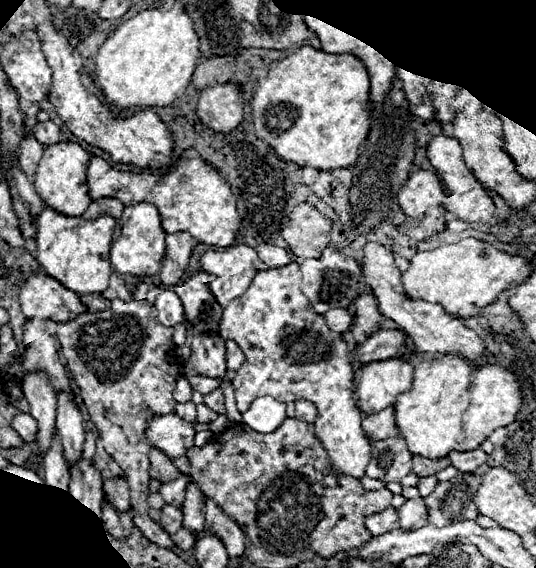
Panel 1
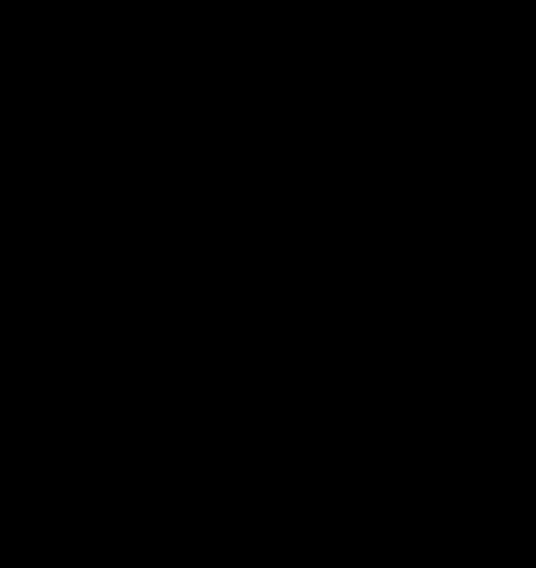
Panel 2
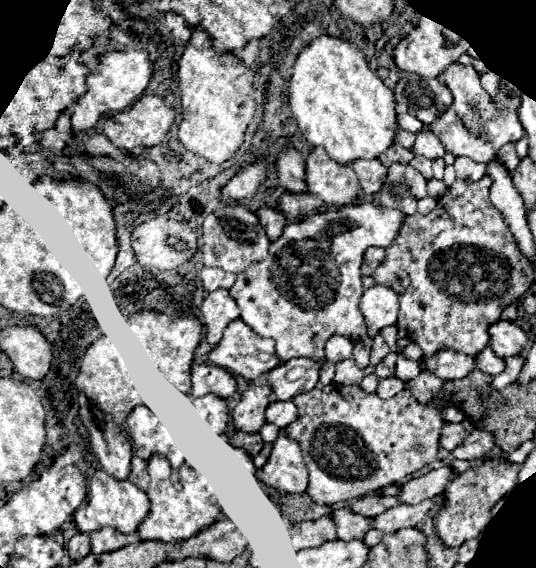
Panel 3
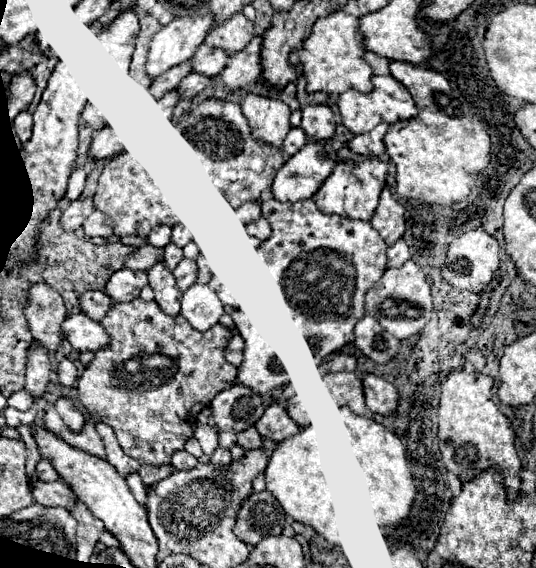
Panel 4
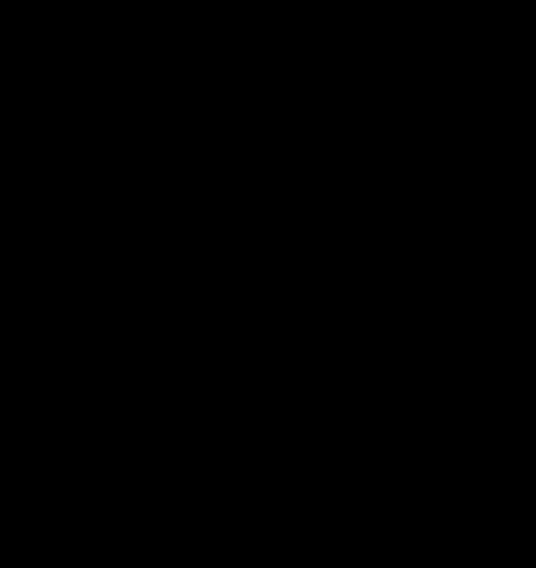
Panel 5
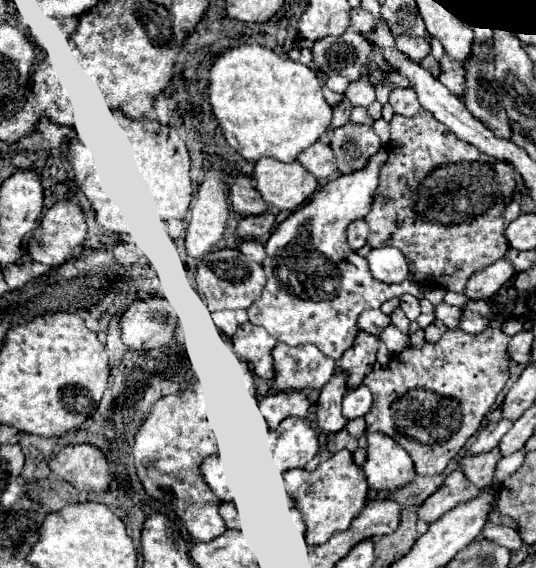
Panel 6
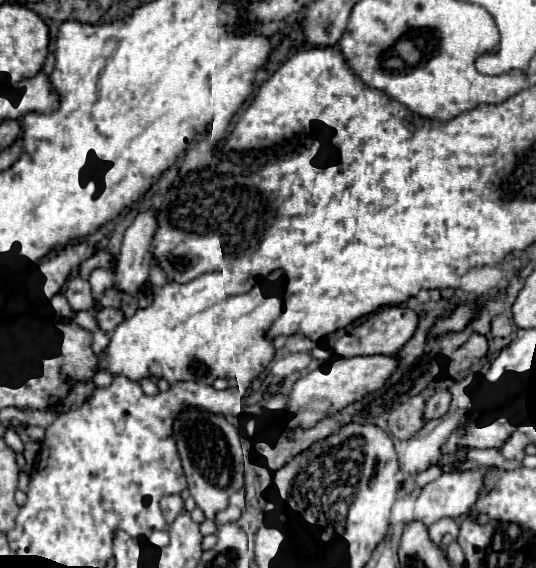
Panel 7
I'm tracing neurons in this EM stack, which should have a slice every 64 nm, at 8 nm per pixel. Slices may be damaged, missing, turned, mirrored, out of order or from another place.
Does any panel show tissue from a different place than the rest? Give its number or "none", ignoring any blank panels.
7

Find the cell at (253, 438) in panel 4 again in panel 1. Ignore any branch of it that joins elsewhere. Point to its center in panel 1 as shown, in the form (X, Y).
(422, 467)

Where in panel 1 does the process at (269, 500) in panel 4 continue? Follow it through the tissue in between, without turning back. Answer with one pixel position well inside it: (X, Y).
(447, 501)

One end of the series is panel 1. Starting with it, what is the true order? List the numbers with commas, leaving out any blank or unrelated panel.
1, 6, 3, 4

